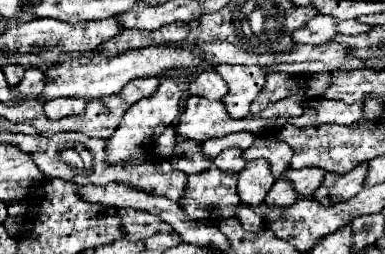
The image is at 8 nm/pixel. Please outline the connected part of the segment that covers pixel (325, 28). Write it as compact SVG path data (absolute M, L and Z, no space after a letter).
M316 16L306 26L294 32L294 40L300 44L314 44L314 42L324 44L338 34L338 24L340 24L338 18Z

